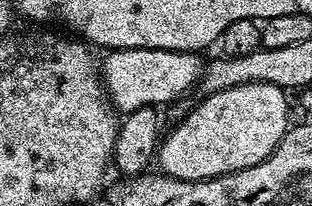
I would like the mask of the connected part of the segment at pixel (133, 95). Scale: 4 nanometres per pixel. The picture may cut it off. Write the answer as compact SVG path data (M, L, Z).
M131 48L130 50L111 50L104 56L105 63L102 66L100 63L99 74L103 79L103 86L107 91L112 109L122 115L135 112L141 106L161 108L164 102L173 102L176 98L183 97L201 80L202 55L191 50Z

